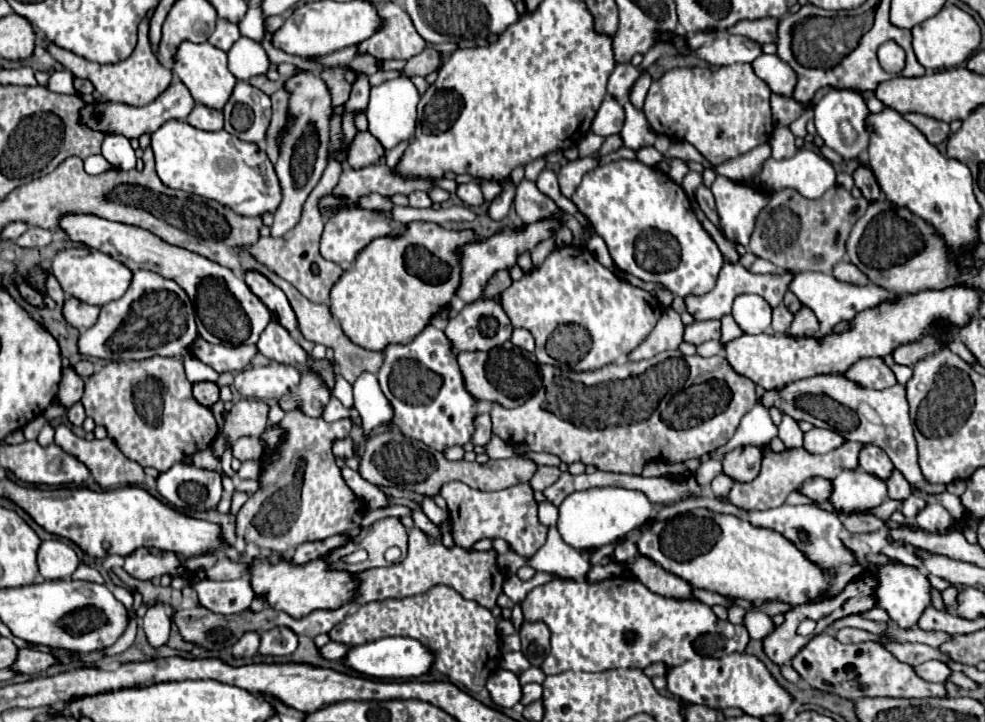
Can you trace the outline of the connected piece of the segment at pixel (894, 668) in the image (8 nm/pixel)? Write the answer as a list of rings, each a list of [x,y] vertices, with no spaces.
[[[829,633],[815,635],[801,651],[791,659],[793,669],[815,689],[837,693],[843,699],[861,697],[945,697],[943,683],[927,683],[919,679],[909,663],[897,661],[881,643],[849,643],[843,645]]]

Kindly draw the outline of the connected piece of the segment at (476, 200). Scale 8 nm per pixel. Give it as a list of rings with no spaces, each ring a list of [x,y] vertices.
[[[475,181],[457,185],[457,197],[461,201],[465,201],[465,205],[469,205],[469,207],[477,207],[483,203],[483,193],[479,189],[479,183],[475,183]]]

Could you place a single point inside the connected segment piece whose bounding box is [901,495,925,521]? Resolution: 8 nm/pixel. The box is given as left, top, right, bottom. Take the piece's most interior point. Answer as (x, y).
(910, 507)

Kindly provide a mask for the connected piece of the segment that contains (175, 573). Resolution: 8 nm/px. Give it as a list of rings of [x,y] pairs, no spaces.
[[[141,547],[139,551],[127,555],[123,569],[137,579],[155,579],[155,577],[171,575],[173,579],[183,577],[191,585],[207,579],[205,569],[197,569],[195,573],[189,573],[185,567],[185,559],[175,555],[173,551],[151,551],[147,547]]]

